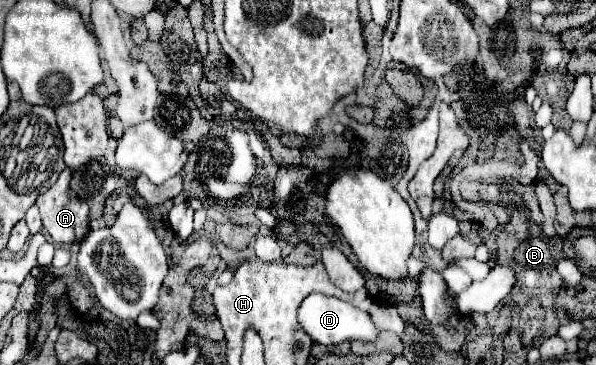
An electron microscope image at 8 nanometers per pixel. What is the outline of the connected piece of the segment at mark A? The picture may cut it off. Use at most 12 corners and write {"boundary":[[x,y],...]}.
{"boundary":[[71,170],[35,202],[55,242],[79,242],[89,206],[69,192]]}

